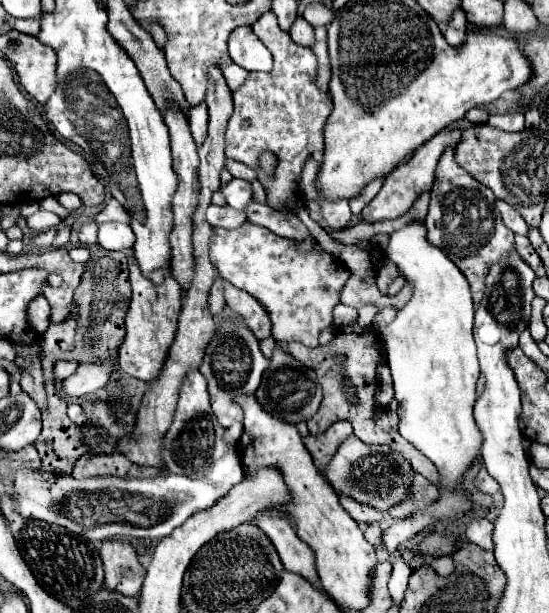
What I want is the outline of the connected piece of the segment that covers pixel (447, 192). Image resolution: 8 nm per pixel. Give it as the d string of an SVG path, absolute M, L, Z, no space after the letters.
M452 147L442 153L436 167L436 181L430 191L430 211L424 225L430 245L442 249L450 261L462 269L470 283L474 305L478 307L484 297L484 279L490 267L512 251L514 233L504 227L500 213L496 213L494 193L454 161Z

